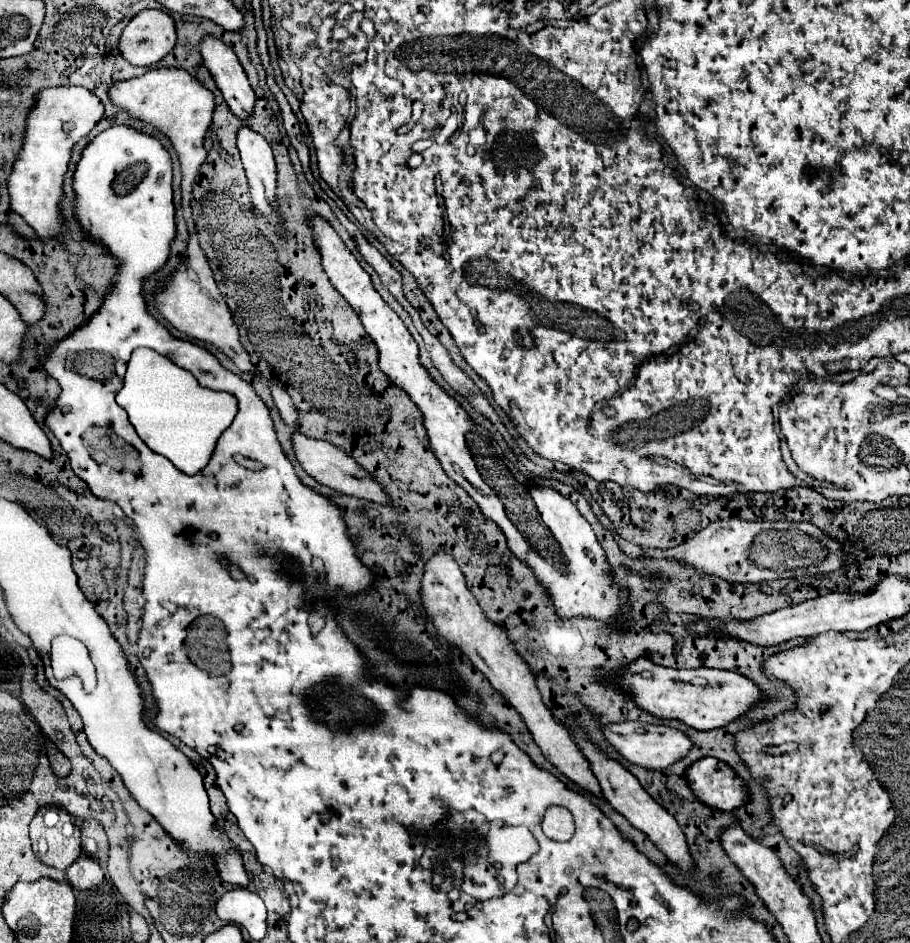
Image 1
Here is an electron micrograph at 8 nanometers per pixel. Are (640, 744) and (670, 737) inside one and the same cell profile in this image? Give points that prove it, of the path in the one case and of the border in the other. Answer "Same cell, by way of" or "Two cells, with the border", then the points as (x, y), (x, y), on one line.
Same cell, by way of (657, 748)

